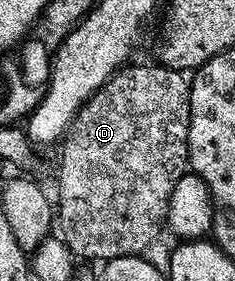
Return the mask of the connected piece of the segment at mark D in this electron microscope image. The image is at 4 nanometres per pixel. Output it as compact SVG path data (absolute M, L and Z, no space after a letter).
M126 65L118 69L99 90L90 97L73 118L73 124L65 133L60 144L61 168L57 171L57 191L61 194L59 203L59 227L62 227L65 244L73 250L74 256L81 259L101 259L108 261L124 255L141 255L152 245L166 226L169 218L169 198L175 193L175 185L187 174L189 167L189 85L190 80L180 70L173 70L162 65L155 67L133 67Z

